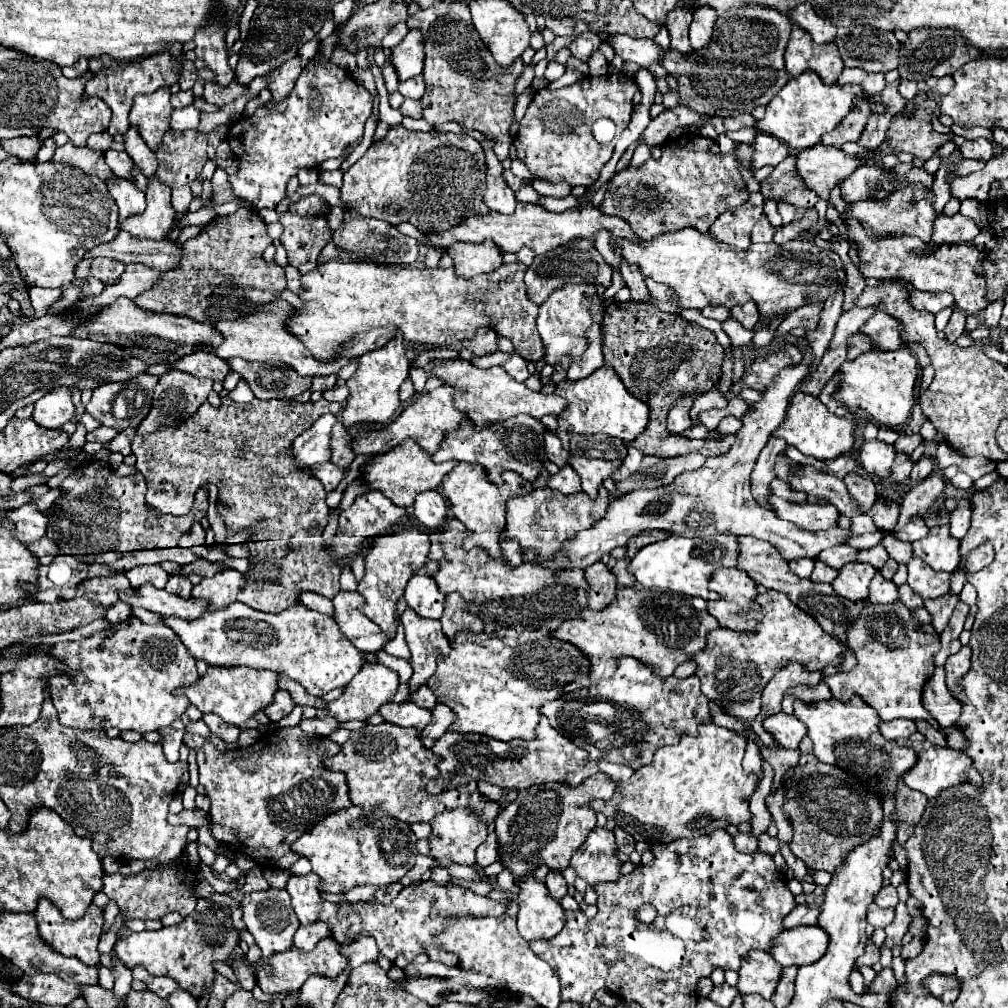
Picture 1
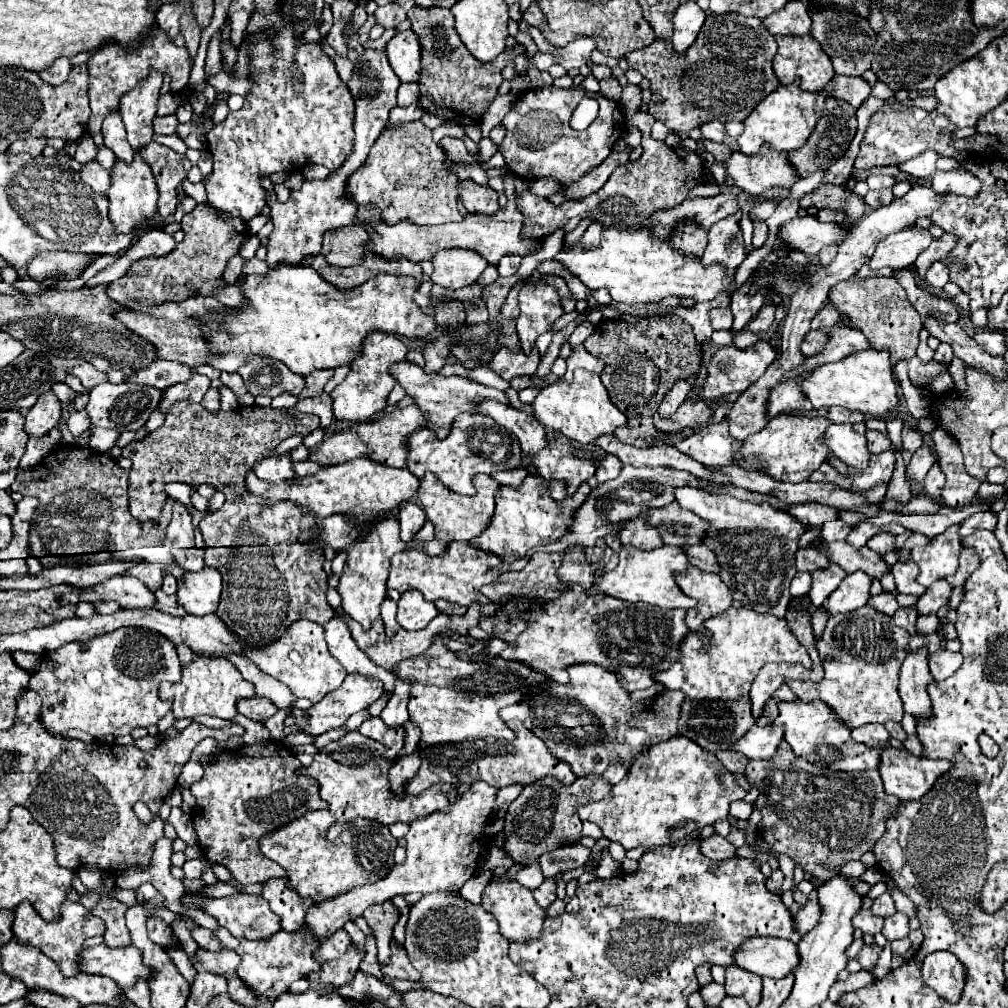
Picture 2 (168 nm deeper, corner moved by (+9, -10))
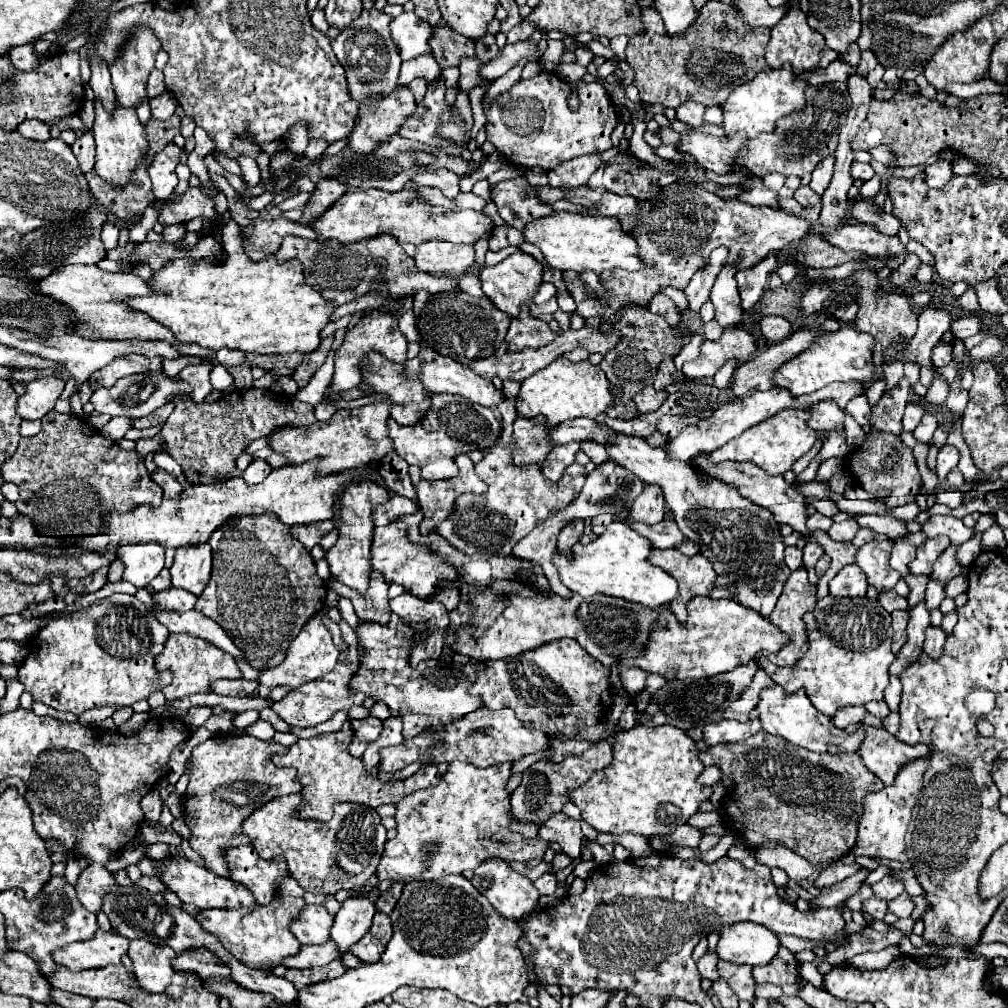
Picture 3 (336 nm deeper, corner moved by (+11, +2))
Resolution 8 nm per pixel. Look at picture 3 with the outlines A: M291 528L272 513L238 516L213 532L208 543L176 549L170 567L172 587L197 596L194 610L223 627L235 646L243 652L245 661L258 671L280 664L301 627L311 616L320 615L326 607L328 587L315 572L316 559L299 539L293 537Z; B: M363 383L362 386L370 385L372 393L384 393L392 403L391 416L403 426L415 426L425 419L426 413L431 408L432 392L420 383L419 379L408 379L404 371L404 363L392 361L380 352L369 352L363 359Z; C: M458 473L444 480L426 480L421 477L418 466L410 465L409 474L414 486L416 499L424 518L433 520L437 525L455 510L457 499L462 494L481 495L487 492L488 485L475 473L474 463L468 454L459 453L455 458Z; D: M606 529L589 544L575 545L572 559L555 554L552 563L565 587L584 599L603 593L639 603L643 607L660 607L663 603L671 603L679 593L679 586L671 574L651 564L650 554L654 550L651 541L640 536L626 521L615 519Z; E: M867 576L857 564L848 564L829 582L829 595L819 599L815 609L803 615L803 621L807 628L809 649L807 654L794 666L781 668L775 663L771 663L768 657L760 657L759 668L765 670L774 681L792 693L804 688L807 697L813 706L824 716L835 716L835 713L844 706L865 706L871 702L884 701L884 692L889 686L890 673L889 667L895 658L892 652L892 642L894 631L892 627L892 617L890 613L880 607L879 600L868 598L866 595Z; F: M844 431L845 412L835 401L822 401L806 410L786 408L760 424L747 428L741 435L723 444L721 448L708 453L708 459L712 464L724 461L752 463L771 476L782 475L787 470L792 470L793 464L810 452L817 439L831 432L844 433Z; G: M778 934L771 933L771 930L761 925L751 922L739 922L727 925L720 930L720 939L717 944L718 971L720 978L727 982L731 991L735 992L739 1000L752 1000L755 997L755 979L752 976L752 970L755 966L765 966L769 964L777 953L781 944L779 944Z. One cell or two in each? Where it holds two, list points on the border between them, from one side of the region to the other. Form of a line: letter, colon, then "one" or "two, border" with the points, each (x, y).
A: two, border (209, 543), (211, 549), (210, 578), (198, 597)
B: one
C: one
D: one
E: two, border (829, 595), (848, 597), (866, 595)
F: two, border (807, 410), (810, 412), (810, 416), (806, 423), (821, 436)
G: two, border (720, 959), (747, 964), (752, 967)

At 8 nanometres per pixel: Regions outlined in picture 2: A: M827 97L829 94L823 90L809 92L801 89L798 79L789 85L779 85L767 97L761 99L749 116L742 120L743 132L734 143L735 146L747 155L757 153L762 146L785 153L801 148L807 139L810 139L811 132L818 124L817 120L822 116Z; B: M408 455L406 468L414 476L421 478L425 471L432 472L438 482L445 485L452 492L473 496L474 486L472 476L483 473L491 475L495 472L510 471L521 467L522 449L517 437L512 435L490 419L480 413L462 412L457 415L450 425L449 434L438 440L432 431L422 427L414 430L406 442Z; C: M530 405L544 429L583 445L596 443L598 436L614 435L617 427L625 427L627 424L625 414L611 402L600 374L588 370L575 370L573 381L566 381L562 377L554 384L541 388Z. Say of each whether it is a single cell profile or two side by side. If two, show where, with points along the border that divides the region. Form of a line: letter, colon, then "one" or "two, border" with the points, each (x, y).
A: one
B: one
C: one

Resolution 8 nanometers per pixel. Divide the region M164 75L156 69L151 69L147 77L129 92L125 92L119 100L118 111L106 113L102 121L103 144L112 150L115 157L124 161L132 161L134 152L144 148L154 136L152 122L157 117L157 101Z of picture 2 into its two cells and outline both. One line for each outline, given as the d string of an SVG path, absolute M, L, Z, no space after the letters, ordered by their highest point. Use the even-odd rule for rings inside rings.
M151 69L147 77L119 100L118 112L126 128L126 138L136 151L154 136L152 122L157 117L157 101L164 75Z
M118 111L106 113L102 121L103 144L112 150L115 157L124 161L132 161L136 150L130 146L126 138L126 128Z

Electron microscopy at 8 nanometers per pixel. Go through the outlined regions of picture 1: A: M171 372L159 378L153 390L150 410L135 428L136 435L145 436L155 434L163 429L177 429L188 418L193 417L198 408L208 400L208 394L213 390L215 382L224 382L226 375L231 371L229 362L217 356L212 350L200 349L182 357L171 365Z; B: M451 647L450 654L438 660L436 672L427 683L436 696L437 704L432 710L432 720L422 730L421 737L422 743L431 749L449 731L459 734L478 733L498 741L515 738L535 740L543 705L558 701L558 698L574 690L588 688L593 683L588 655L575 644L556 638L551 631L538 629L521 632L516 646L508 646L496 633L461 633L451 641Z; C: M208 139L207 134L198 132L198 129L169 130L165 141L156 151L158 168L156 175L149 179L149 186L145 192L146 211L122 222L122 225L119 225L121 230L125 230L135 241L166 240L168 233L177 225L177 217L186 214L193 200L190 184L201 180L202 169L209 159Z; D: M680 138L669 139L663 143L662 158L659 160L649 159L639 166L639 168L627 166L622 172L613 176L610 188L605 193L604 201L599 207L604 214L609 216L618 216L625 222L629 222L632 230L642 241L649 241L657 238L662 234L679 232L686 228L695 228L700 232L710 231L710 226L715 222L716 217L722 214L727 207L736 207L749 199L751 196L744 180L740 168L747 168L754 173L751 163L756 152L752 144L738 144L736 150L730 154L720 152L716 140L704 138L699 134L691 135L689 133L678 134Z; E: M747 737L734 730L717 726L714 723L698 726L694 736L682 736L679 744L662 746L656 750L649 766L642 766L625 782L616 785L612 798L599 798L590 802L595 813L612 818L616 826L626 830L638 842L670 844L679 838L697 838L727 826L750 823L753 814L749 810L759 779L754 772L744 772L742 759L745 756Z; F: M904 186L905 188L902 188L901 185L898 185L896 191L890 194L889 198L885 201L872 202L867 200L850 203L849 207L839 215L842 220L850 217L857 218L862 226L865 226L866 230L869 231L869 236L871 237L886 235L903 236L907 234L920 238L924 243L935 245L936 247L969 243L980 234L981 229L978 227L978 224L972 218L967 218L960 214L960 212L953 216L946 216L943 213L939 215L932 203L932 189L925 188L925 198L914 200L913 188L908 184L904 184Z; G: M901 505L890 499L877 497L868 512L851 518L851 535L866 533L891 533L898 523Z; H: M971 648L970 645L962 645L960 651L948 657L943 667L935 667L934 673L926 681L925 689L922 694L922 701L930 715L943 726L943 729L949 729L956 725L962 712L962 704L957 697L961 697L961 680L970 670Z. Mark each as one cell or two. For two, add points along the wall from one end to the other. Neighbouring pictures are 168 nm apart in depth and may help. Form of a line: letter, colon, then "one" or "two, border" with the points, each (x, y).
A: two, border (173, 369), (180, 369), (196, 377), (208, 377), (214, 382)
B: two, border (437, 702), (439, 701), (447, 705), (455, 714), (454, 721), (448, 728), (449, 730)
C: two, border (155, 176), (169, 187), (171, 205), (178, 215)
D: one
E: one
F: two, border (939, 215), (933, 221), (931, 243)
G: two, border (863, 512), (875, 525), (886, 533)
H: two, border (943, 667), (946, 686), (956, 697)

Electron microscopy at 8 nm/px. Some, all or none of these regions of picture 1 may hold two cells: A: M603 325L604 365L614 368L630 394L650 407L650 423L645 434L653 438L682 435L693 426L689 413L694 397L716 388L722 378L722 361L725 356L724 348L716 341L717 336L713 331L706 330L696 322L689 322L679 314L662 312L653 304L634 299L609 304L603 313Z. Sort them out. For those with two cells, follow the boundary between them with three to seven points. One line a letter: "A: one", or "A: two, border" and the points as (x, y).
A: two, border (694, 396), (681, 397), (669, 410), (666, 415), (666, 428), (669, 434)

